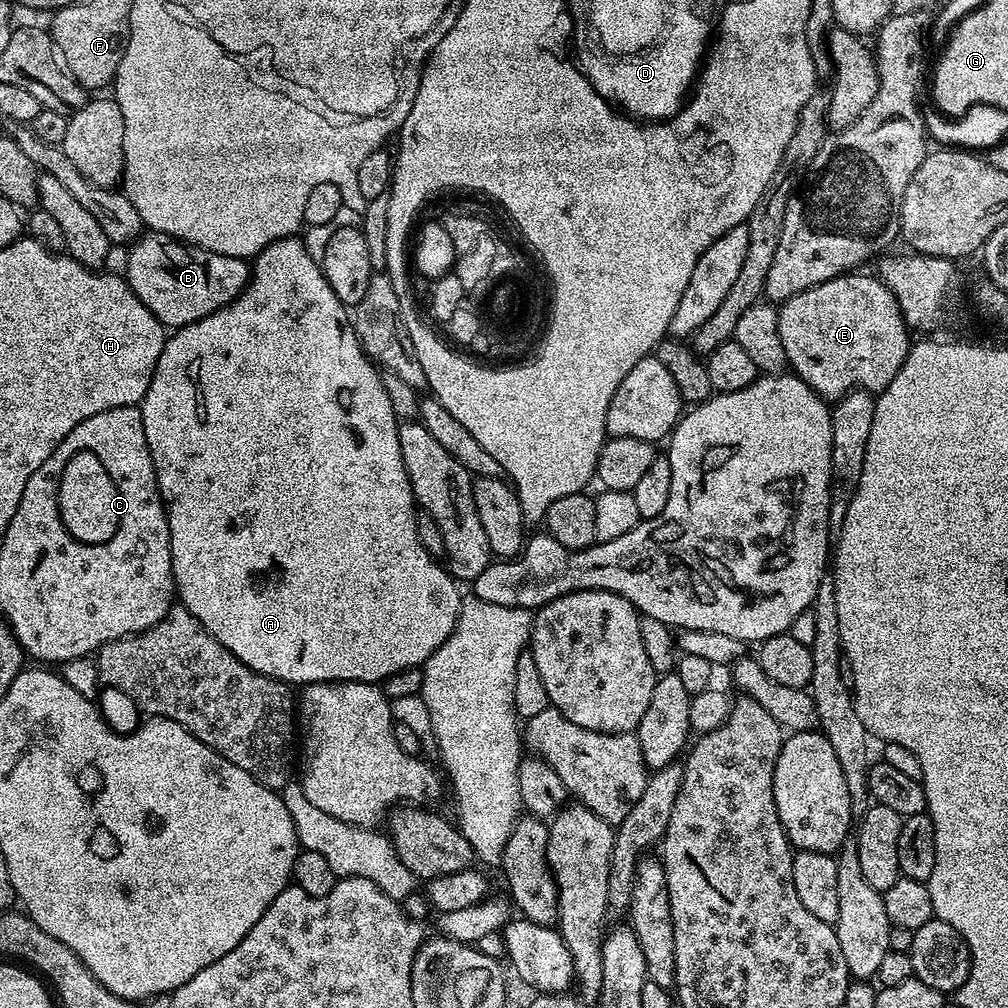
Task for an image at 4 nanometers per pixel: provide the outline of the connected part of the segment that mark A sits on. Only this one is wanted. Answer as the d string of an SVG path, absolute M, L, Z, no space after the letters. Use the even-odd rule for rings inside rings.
M287 236L285 240L274 242L266 246L258 253L250 264L250 275L248 284L240 291L240 296L234 303L228 304L225 308L219 308L214 314L202 318L193 324L187 324L175 329L165 339L162 346L162 354L158 354L158 366L154 366L154 374L150 378L150 386L146 390L143 400L138 405L142 414L142 426L146 430L146 446L150 446L150 454L156 471L156 488L164 500L164 513L168 515L168 529L170 530L170 554L172 555L172 578L176 582L176 596L179 603L206 626L206 630L234 658L241 660L250 670L254 670L263 676L269 676L275 680L282 680L289 686L303 686L305 684L321 684L322 682L366 682L367 684L380 684L407 668L419 668L428 661L430 654L450 638L454 626L458 622L458 614L462 603L460 596L461 585L457 583L451 572L437 557L430 555L426 546L418 538L418 526L416 525L416 513L418 505L412 497L412 487L406 466L402 462L402 450L398 446L398 430L400 424L394 414L394 406L390 406L390 398L386 395L386 386L381 369L372 363L372 359L364 352L360 345L360 339L356 331L352 329L349 309L330 290L330 282L326 282L324 271L320 269L319 263L306 250L303 239L296 236Z

